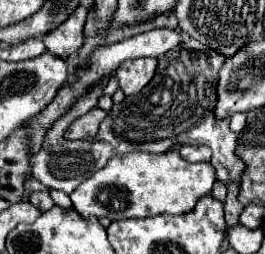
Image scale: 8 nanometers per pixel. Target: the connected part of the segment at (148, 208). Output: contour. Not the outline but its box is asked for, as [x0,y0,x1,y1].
[70,151,216,219]

